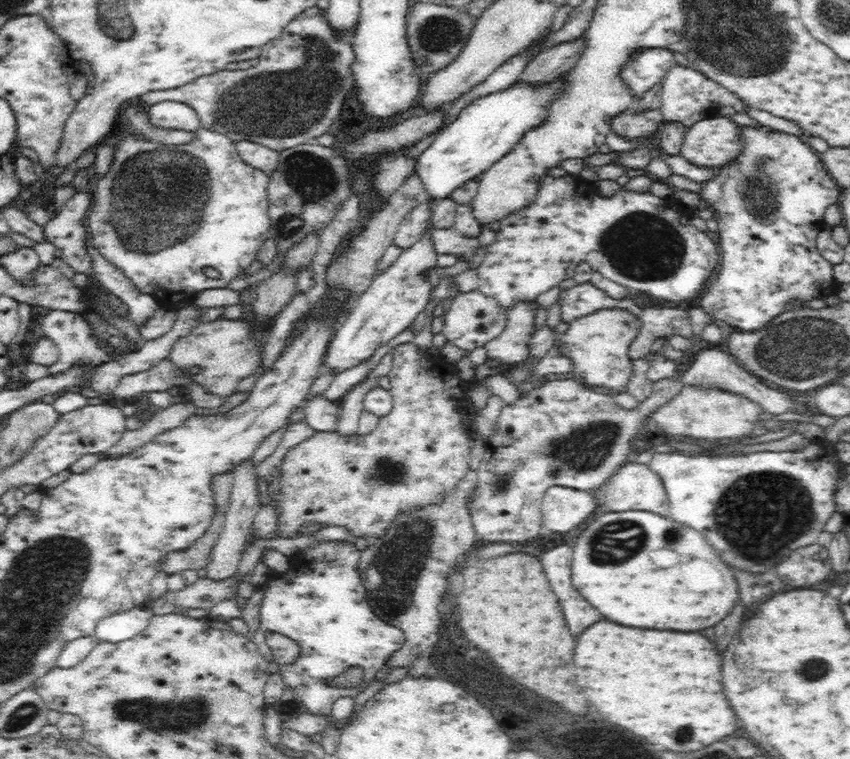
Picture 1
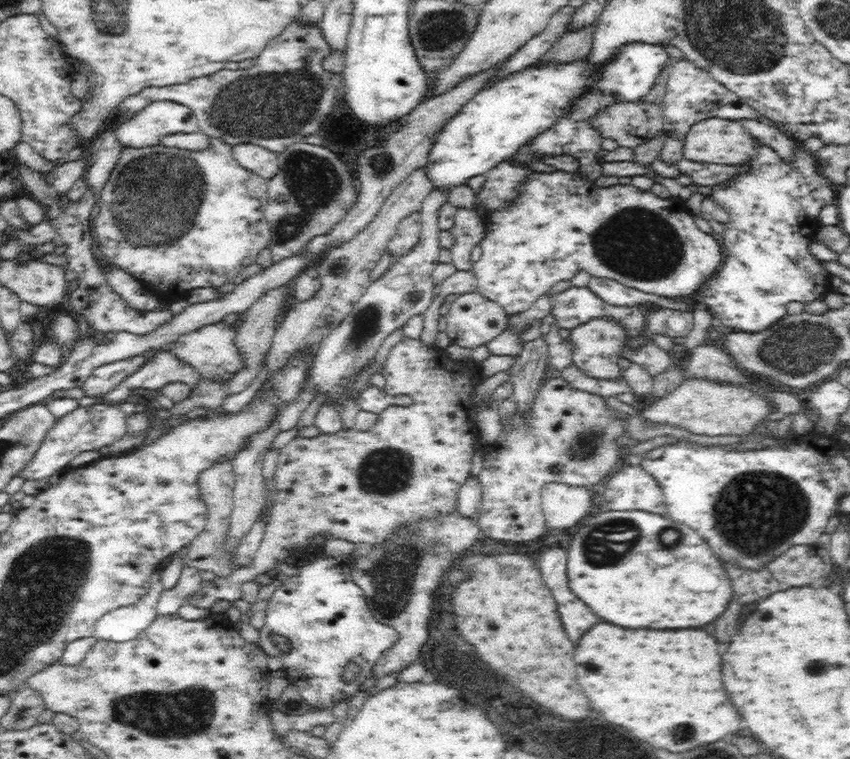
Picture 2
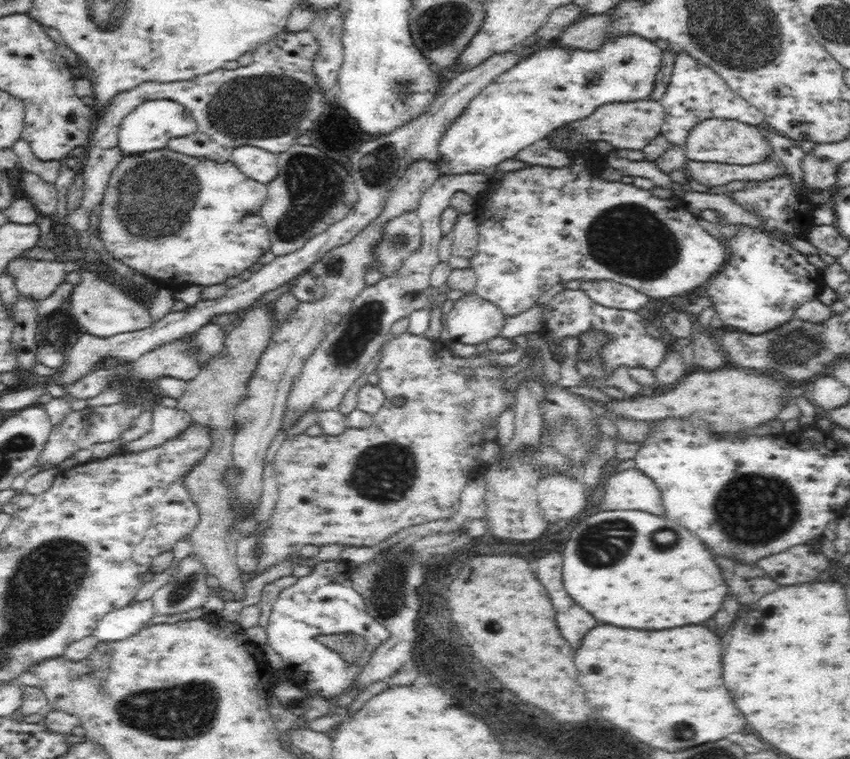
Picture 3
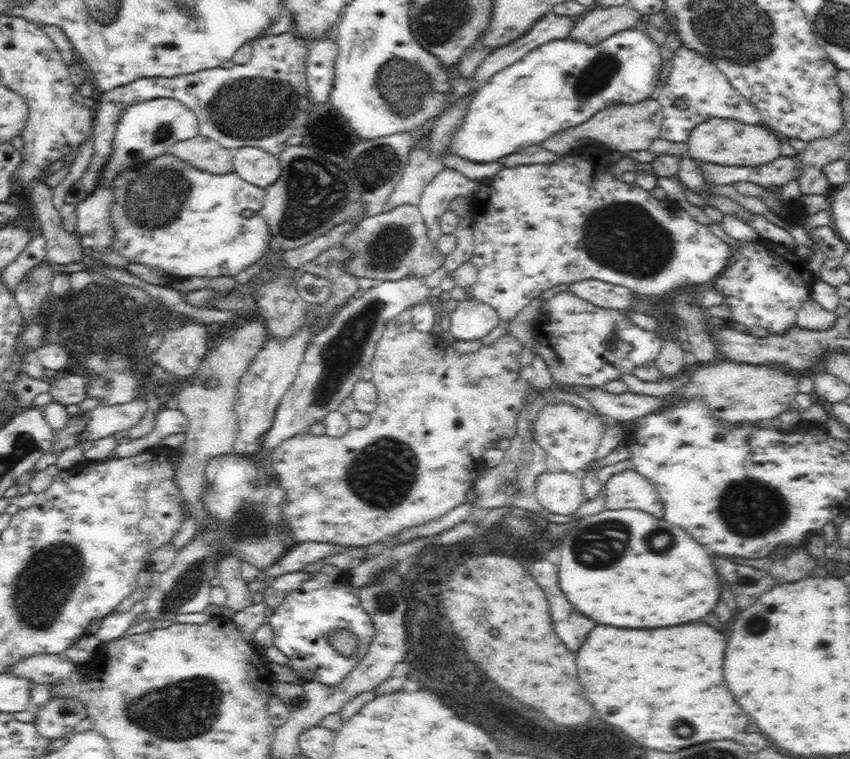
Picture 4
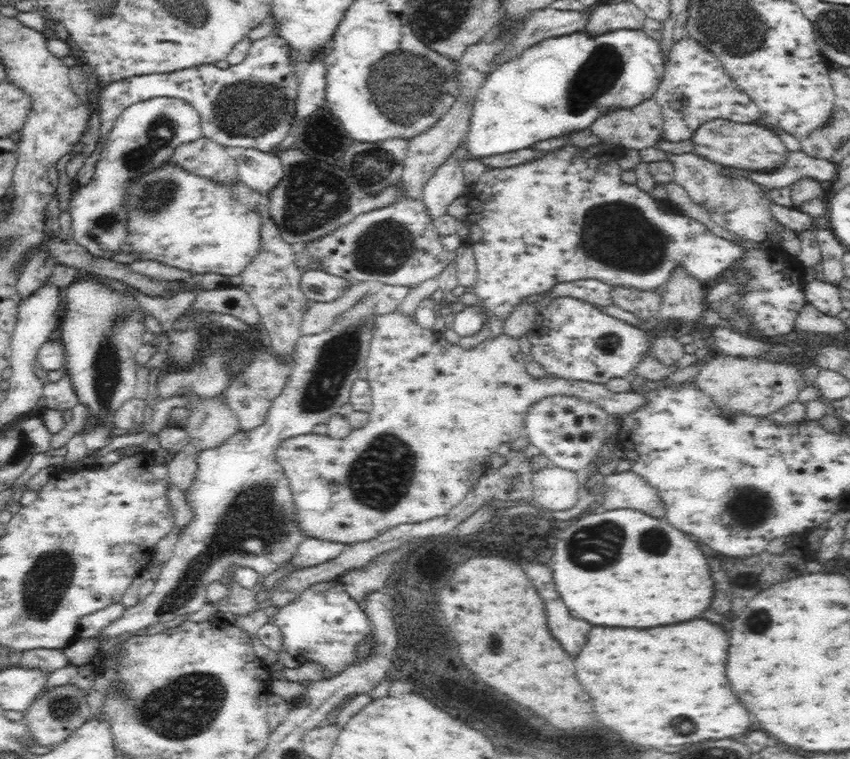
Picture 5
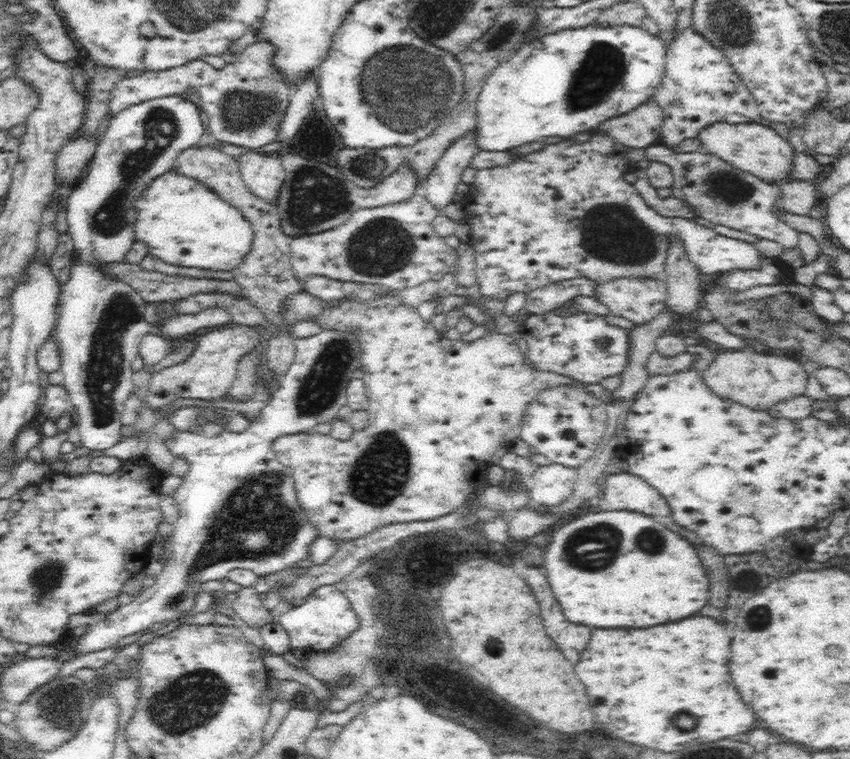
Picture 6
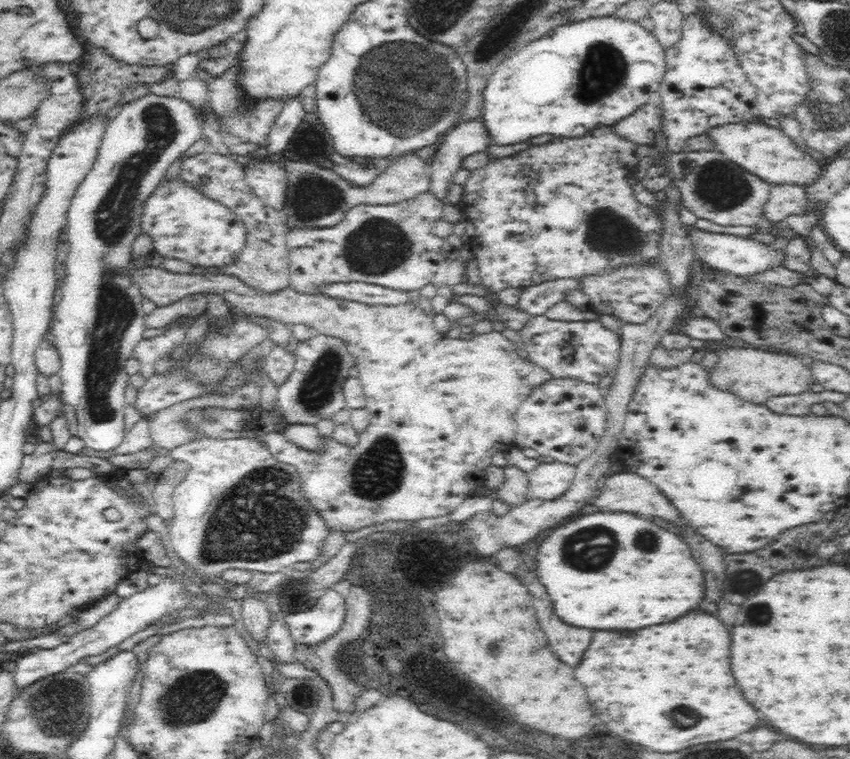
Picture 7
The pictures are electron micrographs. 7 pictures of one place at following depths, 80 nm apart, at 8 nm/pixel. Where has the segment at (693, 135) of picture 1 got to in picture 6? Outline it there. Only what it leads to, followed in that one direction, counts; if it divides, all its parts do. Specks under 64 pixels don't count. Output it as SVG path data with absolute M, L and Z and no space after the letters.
M718 122L700 130L698 139L702 141L700 152L718 155L720 159L729 162L740 170L749 172L763 181L783 182L794 164L795 150L776 130L762 124L742 123L740 125L728 122Z

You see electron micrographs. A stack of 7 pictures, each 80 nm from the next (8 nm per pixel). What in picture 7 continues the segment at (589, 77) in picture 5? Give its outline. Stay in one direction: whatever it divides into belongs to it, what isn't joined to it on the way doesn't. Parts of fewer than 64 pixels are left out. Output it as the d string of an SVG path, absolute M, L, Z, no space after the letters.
M612 15L588 18L588 20L582 20L582 22L557 26L549 34L529 41L516 54L504 59L488 76L486 87L480 94L481 100L484 103L482 118L485 125L484 128L488 129L490 144L506 146L522 141L526 142L526 140L534 138L534 136L542 136L542 134L551 134L556 138L578 138L578 136L584 136L586 132L594 131L596 129L594 126L598 126L598 124L602 124L602 126L598 127L612 127L616 125L620 120L631 116L642 106L645 106L647 102L650 102L652 92L656 92L660 88L660 84L666 74L665 54L664 48L650 31L647 31L636 22L615 18Z

